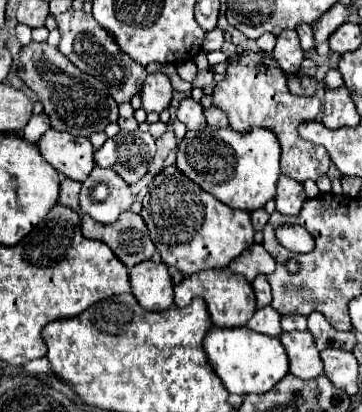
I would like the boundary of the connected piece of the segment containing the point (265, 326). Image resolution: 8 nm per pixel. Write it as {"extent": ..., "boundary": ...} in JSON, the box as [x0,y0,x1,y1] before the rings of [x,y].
{"extent":[247,305,281,337],"boundary":[[[267,305],[267,307],[255,311],[255,315],[249,319],[247,327],[253,329],[253,331],[271,335],[271,337],[279,337],[279,335],[281,335],[279,319],[281,319],[281,315],[279,315],[271,305]]]}

